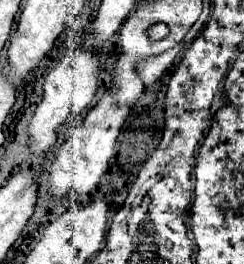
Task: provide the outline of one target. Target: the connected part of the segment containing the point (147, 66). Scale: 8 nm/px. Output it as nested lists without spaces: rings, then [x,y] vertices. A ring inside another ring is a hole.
[[[177,46],[177,48],[173,48],[173,50],[167,50],[167,52],[163,52],[163,54],[157,54],[155,58],[149,58],[149,60],[145,60],[143,64],[139,64],[139,76],[141,76],[141,80],[143,80],[147,86],[153,84],[155,80],[159,80],[161,74],[173,64],[173,60],[177,58],[179,52],[181,52],[181,48]]]

